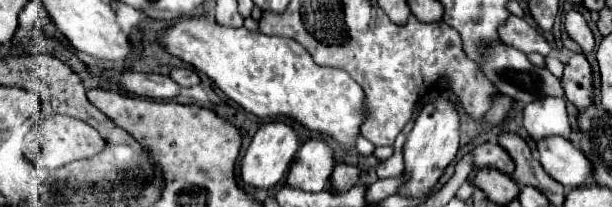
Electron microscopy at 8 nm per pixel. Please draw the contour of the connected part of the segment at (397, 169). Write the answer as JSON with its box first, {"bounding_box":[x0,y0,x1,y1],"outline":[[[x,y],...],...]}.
{"bounding_box":[376,131,408,179],"outline":[[[402,131],[394,143],[394,153],[392,157],[388,157],[386,161],[382,161],[378,167],[376,167],[376,173],[380,179],[386,179],[386,177],[396,177],[404,171],[404,157],[402,157],[402,147],[404,147],[404,141],[406,141],[406,133],[408,131]]]}

